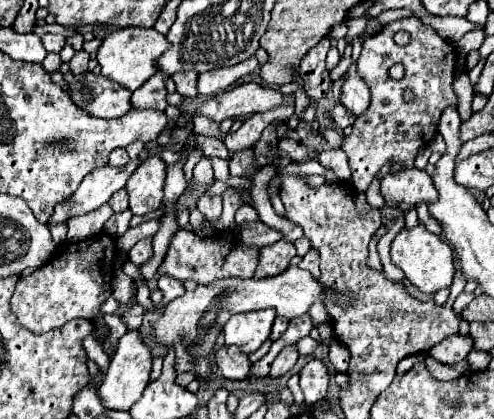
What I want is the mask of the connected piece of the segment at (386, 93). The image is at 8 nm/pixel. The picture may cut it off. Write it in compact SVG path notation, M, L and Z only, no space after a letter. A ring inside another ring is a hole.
M405 17L387 23L375 37L363 41L363 51L357 61L359 77L371 89L371 105L353 123L353 133L344 139L342 149L349 157L351 179L357 191L367 191L375 175L383 165L399 165L401 169L411 169L417 151L433 139L439 115L447 105L457 105L457 97L451 89L453 71L457 65L457 49L443 41L429 25L421 23L417 17ZM397 31L409 31L409 35L419 35L411 39L409 45L399 47L393 41ZM401 63L405 67L405 77L395 81L389 77L389 67ZM411 89L415 101L405 101L403 91ZM419 97L419 101L417 101Z

